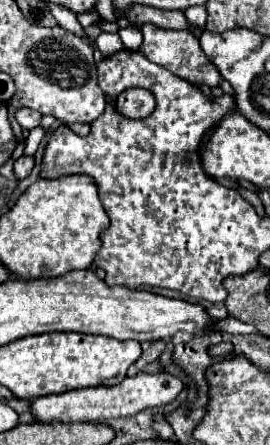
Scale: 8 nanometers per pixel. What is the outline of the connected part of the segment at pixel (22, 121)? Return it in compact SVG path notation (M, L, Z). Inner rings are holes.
M19 109L17 111L17 123L23 127L23 129L33 129L33 127L37 127L37 125L41 125L41 113L37 113L37 111L33 111L33 109Z

